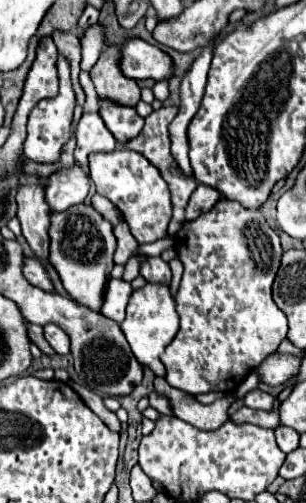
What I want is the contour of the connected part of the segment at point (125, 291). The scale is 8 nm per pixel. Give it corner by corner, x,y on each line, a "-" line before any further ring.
111,278
107,282
107,288
105,288
101,314
115,320
117,324
121,324
123,318
125,318
125,306
127,306
127,300
129,300
131,292
133,292
133,288
131,288
129,282

